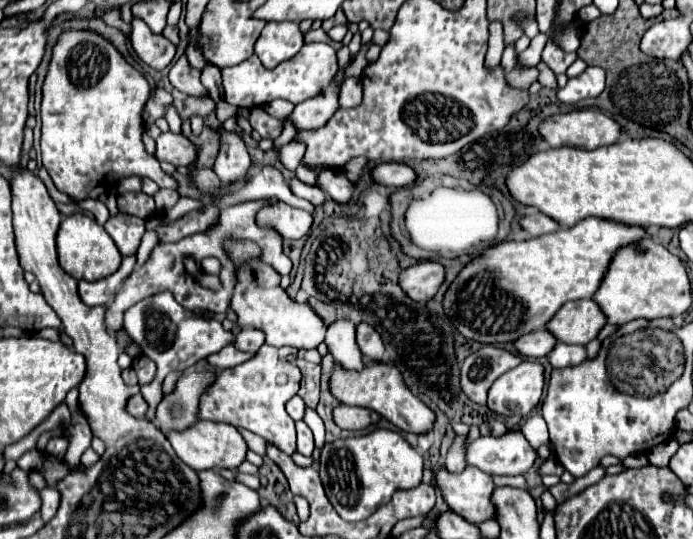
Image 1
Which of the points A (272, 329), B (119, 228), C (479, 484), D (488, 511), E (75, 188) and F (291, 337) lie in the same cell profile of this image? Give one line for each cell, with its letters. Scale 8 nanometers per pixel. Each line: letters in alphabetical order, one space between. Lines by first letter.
A F
B
C D
E

